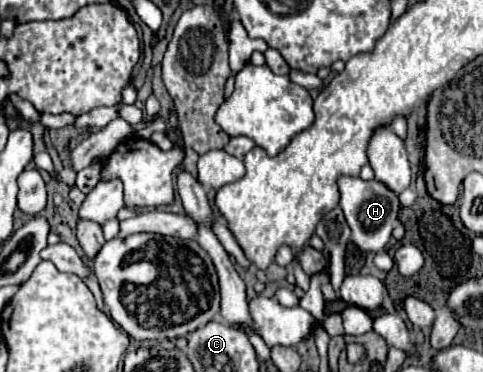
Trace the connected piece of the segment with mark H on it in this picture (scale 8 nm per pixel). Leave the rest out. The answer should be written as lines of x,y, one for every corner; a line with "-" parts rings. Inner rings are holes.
340,176
338,180
340,188
340,208
344,210
346,222
352,230
352,242
362,250
362,252
380,252
388,246
394,224
398,220
400,212
400,202
398,194
392,192
386,184
380,184
380,180
362,180
362,178
350,178
350,176

